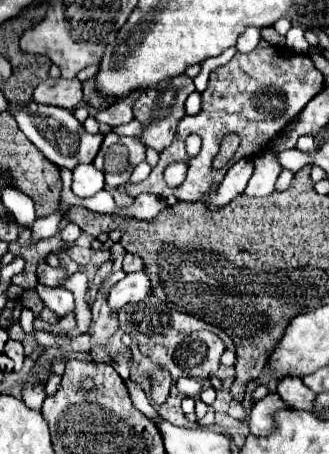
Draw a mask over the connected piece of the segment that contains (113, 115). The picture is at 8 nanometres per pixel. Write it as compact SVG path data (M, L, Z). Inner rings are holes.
M138 89L132 92L128 97L124 98L124 100L120 100L120 102L116 102L114 106L110 106L110 110L100 110L98 114L96 114L96 120L98 120L98 124L108 124L108 126L120 126L120 124L126 124L126 122L130 122L134 116L132 116L132 106L139 98L142 89Z

